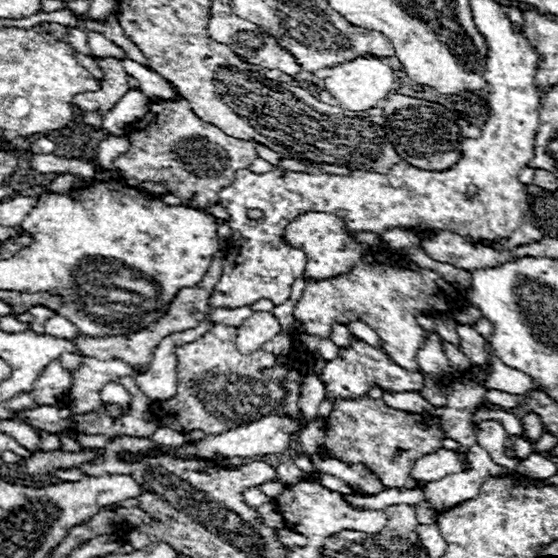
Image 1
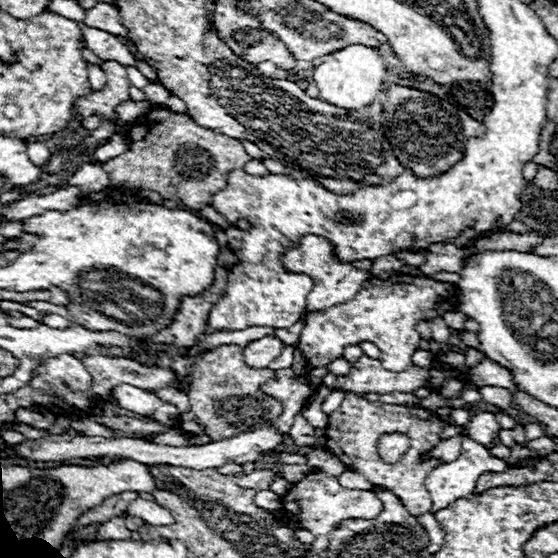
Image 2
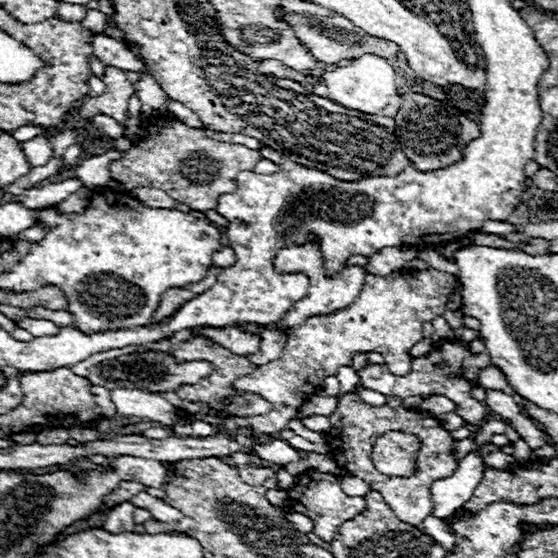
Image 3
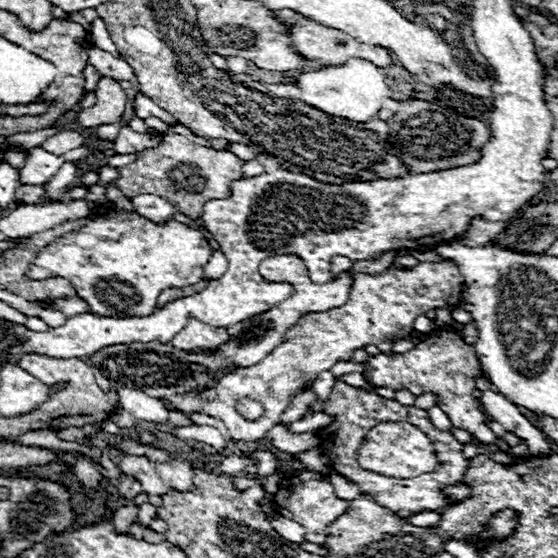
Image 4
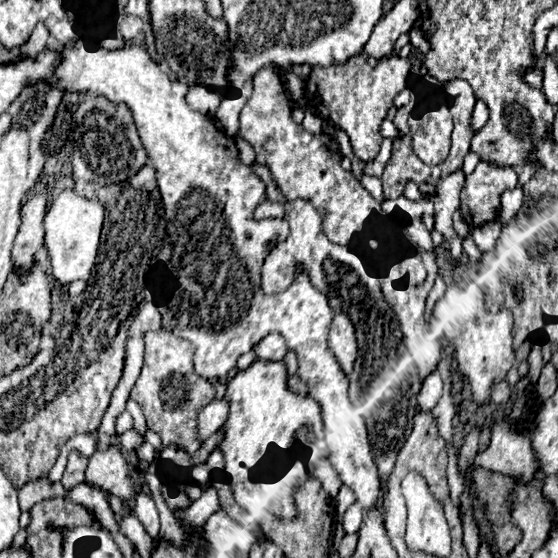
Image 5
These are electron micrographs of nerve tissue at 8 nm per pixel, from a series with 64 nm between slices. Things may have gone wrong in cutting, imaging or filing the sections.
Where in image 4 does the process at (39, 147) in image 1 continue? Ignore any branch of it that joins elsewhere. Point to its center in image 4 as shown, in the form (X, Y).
(41, 166)

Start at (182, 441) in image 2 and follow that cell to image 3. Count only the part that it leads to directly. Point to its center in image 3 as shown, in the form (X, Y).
(159, 433)

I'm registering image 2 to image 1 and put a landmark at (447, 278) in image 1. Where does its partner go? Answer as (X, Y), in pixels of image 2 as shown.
(442, 285)

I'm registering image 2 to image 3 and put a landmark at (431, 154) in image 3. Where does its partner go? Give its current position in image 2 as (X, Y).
(429, 156)

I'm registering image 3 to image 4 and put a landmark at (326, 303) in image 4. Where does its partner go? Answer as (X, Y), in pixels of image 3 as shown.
(333, 309)

